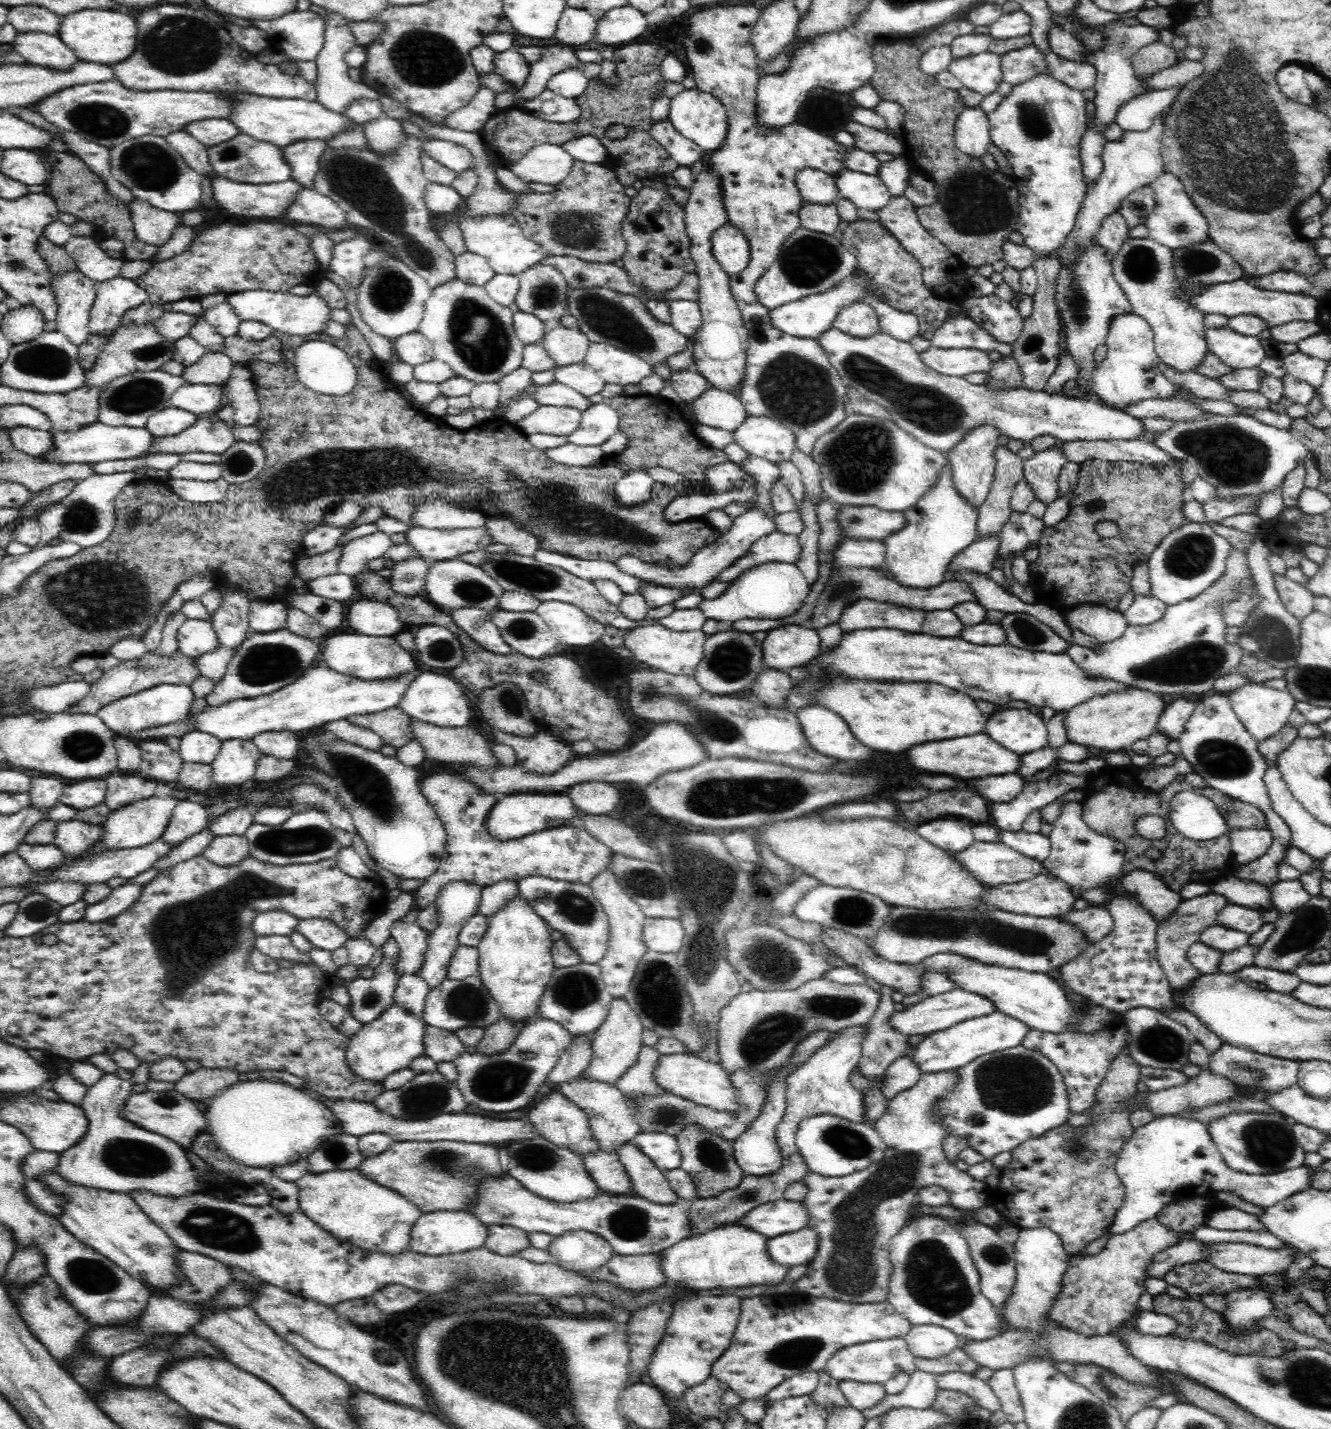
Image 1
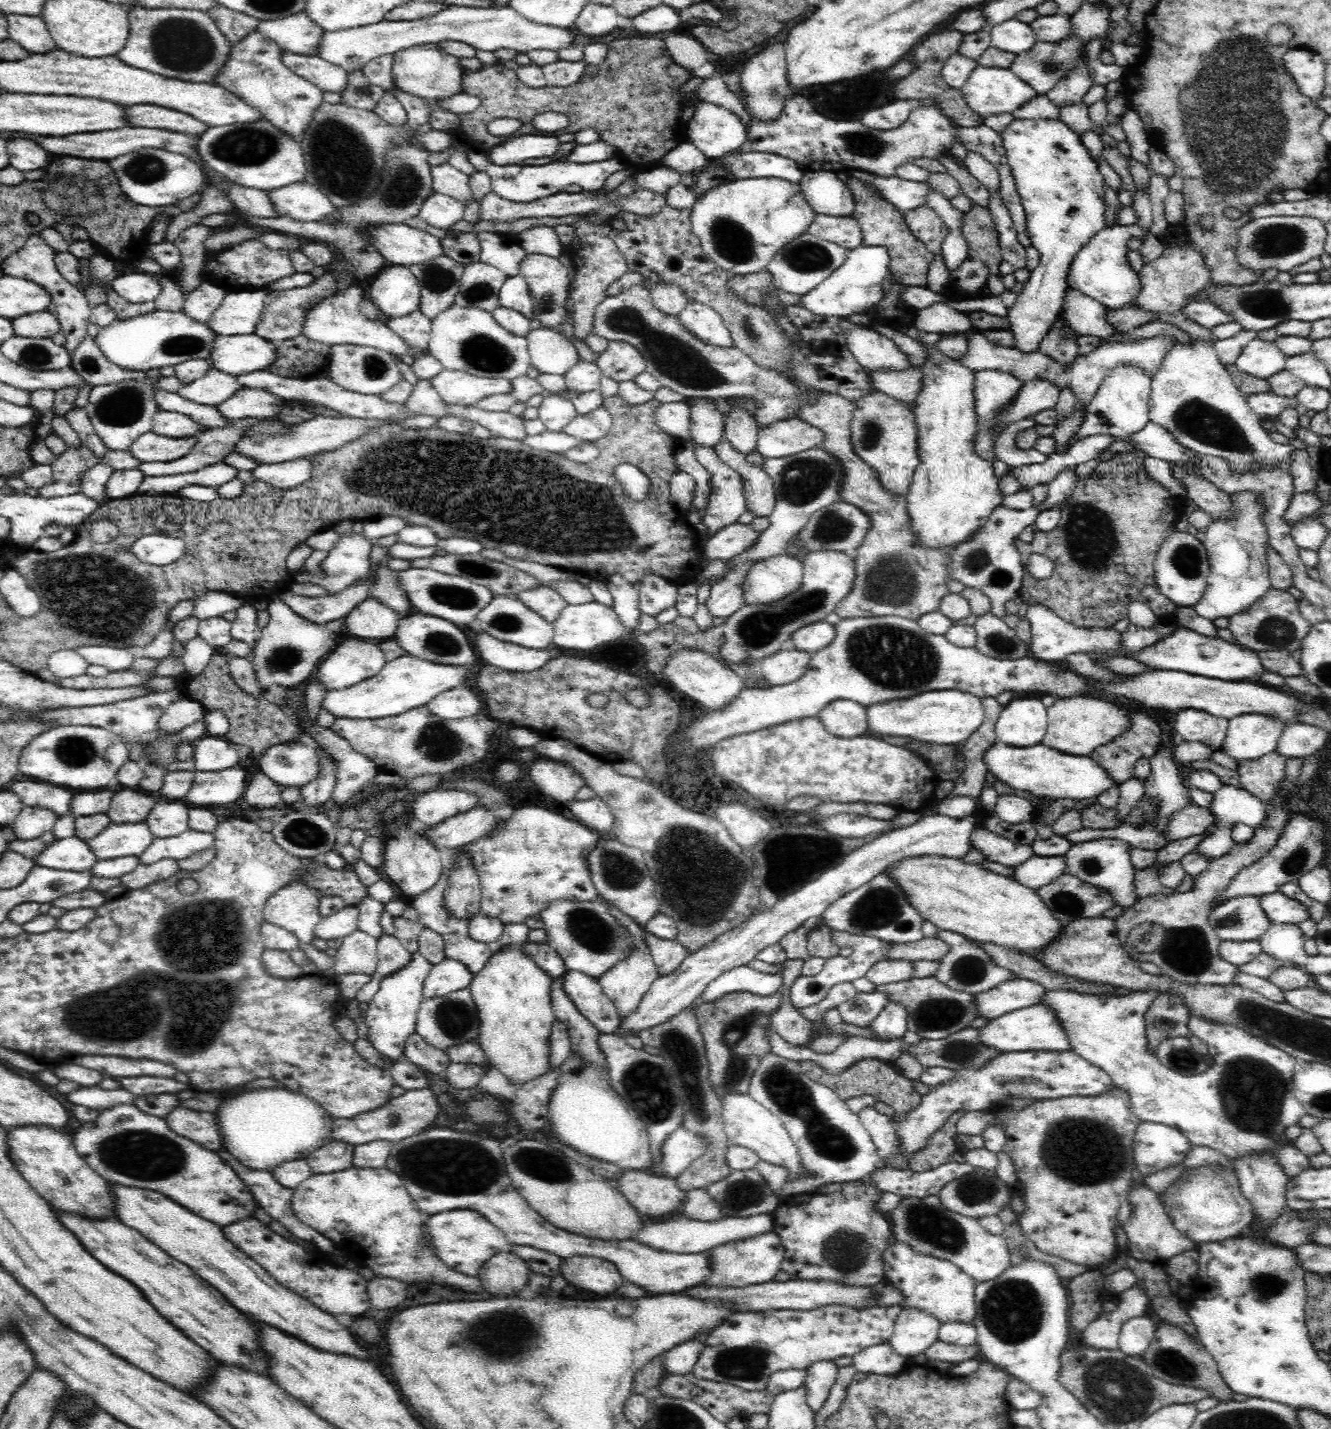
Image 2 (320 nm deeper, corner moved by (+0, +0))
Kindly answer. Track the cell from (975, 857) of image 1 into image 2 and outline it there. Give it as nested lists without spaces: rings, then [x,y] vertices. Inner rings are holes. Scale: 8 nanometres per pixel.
[[[1065,855],[1031,856],[1014,867],[1013,879],[1037,891],[1066,873],[1066,859]]]

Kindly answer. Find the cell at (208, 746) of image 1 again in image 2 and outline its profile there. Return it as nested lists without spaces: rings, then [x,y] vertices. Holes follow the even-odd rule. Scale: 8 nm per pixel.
[[[204,736],[193,744],[195,770],[220,772],[243,763],[236,746],[221,737]]]

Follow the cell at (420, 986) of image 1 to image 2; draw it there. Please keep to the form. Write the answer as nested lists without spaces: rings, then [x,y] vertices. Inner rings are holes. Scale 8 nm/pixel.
[[[382,932],[380,938],[376,938],[376,950],[379,958],[376,975],[380,978],[400,970],[410,960],[411,952],[393,934]]]

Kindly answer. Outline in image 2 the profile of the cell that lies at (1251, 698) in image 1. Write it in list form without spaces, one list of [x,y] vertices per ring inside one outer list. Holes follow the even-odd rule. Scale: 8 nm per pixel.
[[[1256,714],[1235,716],[1228,722],[1219,750],[1234,759],[1236,764],[1262,758],[1274,752],[1284,727],[1284,723],[1274,717]]]

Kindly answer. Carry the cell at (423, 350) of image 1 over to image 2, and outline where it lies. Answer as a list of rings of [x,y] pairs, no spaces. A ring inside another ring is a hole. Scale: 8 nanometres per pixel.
[[[414,310],[410,314],[406,314],[406,316],[396,316],[396,318],[384,316],[383,321],[410,348],[427,350],[431,338],[432,321],[424,316],[420,310]]]

